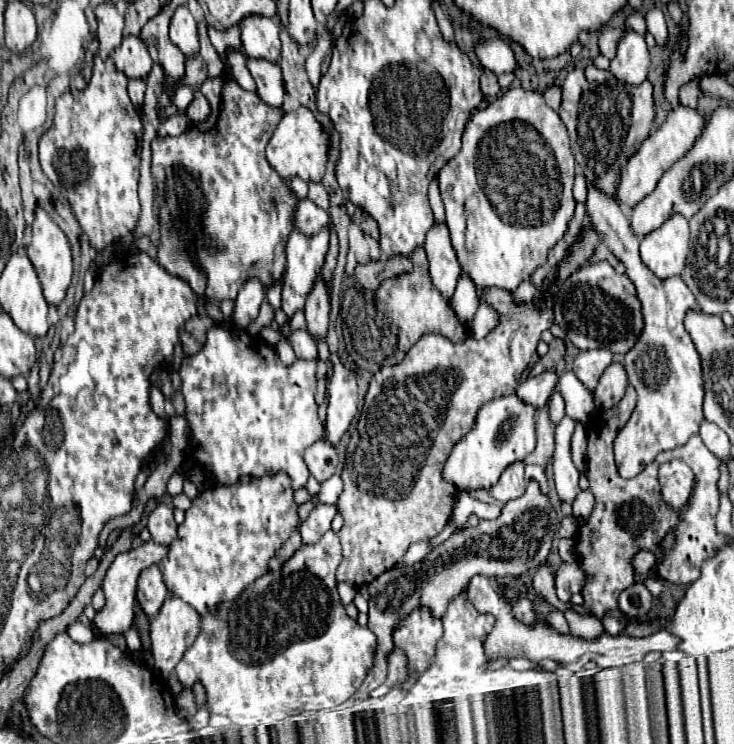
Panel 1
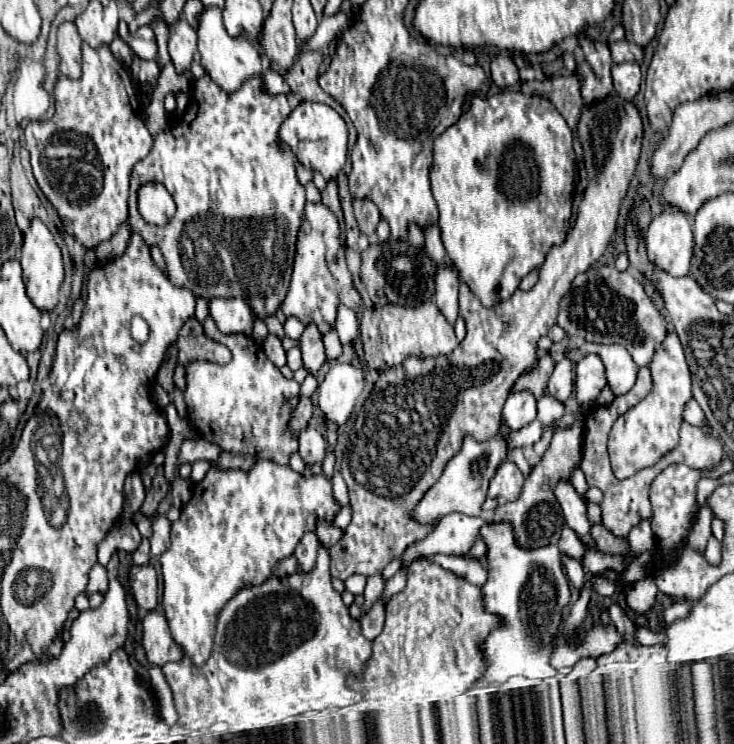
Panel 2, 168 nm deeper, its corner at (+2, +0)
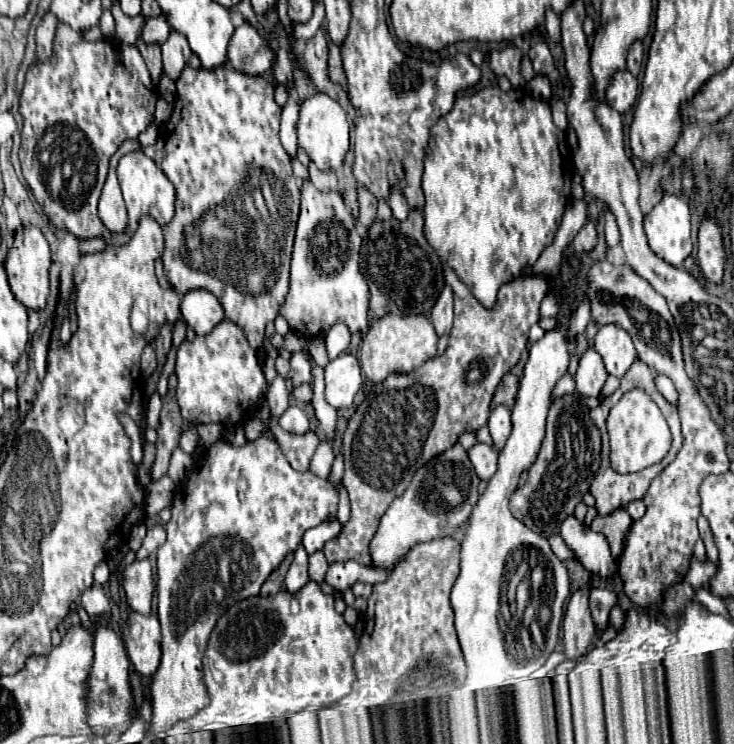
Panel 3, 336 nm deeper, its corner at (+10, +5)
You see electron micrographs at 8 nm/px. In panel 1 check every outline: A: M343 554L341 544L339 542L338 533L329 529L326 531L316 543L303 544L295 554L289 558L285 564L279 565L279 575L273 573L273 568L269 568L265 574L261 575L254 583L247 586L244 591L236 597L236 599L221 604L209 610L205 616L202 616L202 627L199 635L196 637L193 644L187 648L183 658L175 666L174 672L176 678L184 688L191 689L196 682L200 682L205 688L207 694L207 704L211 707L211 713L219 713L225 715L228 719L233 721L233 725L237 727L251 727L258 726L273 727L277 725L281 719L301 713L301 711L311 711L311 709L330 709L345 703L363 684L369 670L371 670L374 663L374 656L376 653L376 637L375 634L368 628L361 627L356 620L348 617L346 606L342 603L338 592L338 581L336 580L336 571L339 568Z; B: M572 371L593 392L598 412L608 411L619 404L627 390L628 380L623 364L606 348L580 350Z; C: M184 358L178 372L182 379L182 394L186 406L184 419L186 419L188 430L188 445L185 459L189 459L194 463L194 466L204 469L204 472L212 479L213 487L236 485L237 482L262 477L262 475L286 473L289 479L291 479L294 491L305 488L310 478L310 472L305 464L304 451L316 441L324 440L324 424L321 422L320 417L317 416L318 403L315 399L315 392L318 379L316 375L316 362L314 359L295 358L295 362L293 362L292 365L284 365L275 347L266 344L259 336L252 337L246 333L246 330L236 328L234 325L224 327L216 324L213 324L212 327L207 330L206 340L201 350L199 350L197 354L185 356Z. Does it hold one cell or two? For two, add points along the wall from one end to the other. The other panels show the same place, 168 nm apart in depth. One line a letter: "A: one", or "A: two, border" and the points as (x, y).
A: one
B: two, border (617, 358), (600, 375), (593, 391)
C: one

